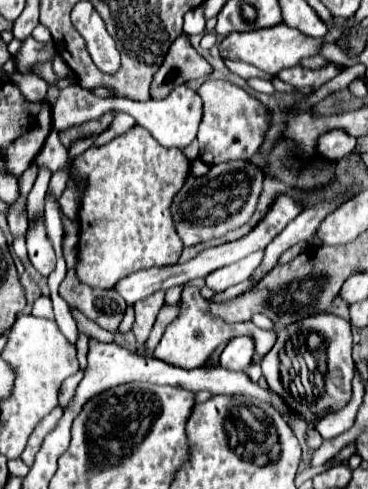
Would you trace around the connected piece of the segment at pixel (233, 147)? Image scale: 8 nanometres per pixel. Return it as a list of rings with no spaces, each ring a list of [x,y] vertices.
[[[207,80],[199,88],[203,100],[203,120],[199,126],[201,160],[207,164],[221,164],[229,160],[249,160],[263,144],[269,130],[271,112],[255,96],[225,80]]]

